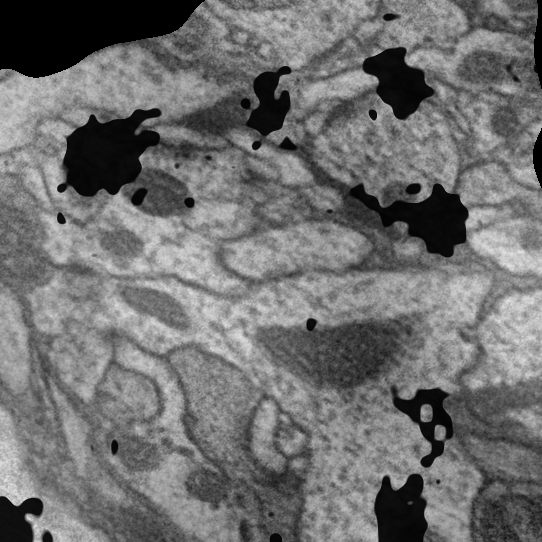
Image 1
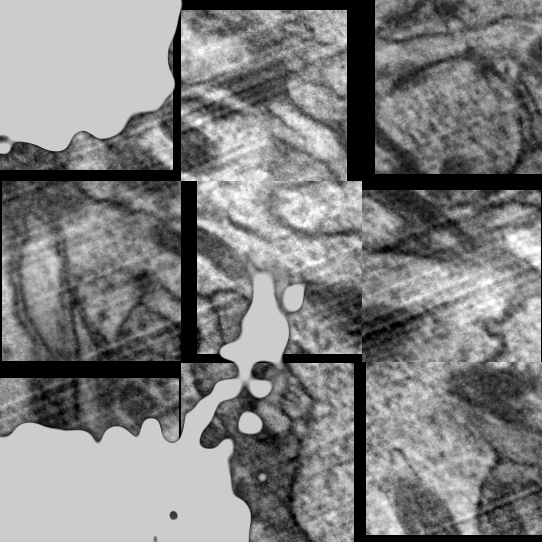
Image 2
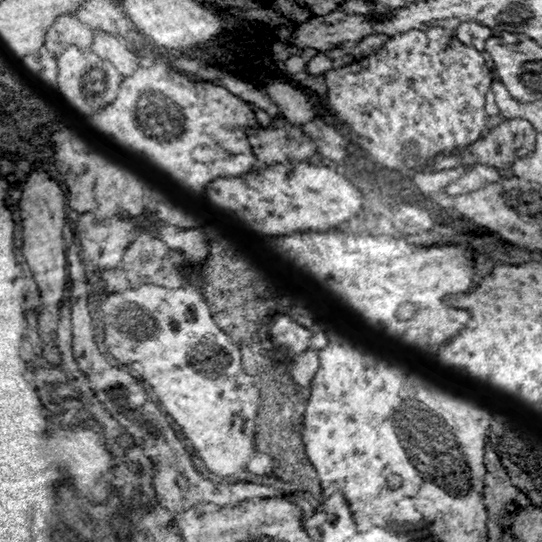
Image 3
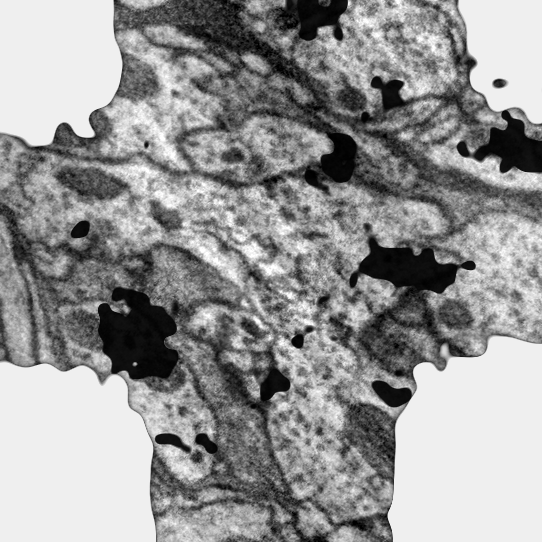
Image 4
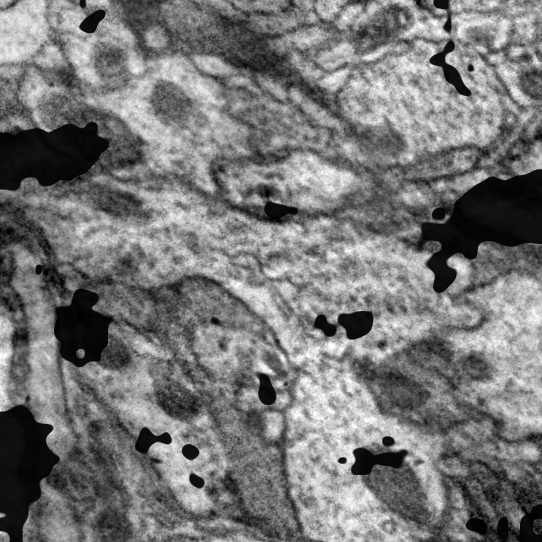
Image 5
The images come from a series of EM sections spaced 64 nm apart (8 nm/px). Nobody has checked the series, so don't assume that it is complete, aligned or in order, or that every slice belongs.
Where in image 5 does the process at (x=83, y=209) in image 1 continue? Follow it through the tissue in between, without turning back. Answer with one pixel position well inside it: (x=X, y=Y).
(x=101, y=61)

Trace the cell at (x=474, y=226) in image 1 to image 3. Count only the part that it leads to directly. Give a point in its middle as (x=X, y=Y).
(x=474, y=181)

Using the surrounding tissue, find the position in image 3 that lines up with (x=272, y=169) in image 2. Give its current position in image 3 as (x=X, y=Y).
(x=252, y=143)

